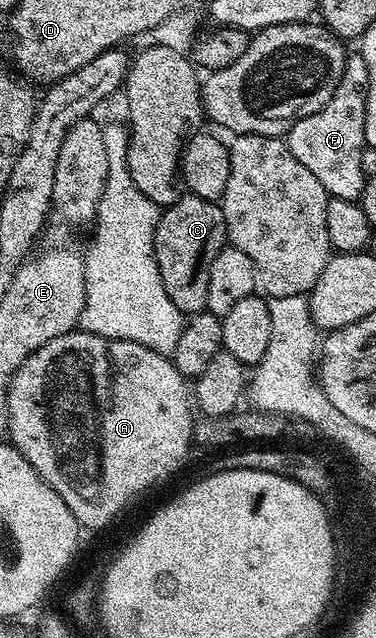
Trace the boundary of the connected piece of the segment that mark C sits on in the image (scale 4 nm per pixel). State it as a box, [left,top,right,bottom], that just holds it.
[153,195,228,315]

